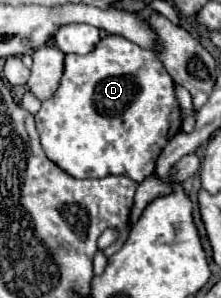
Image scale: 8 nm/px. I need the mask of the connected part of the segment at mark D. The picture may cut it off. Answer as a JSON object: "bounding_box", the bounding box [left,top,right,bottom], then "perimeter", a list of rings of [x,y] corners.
{"bounding_box":[34,35,180,183],"perimeter":[[[106,35],[90,53],[66,55],[60,87],[50,99],[42,101],[34,119],[46,157],[68,175],[76,179],[126,175],[140,183],[154,175],[156,157],[170,137],[180,131],[178,115],[180,111],[172,77],[168,77],[168,71],[156,61],[156,53],[142,49],[120,35]]]}

